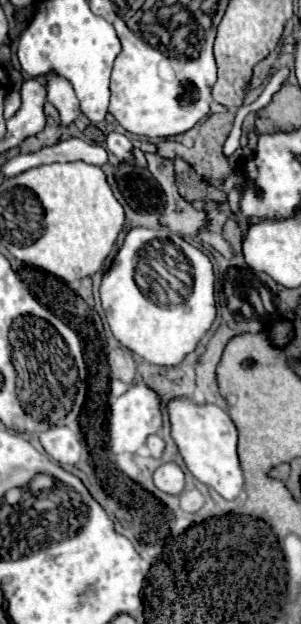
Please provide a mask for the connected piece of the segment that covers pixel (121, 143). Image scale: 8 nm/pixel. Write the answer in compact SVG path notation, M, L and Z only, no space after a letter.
M108 132L106 136L106 148L116 154L120 160L134 160L134 148L132 148L132 142L120 134L120 132Z

